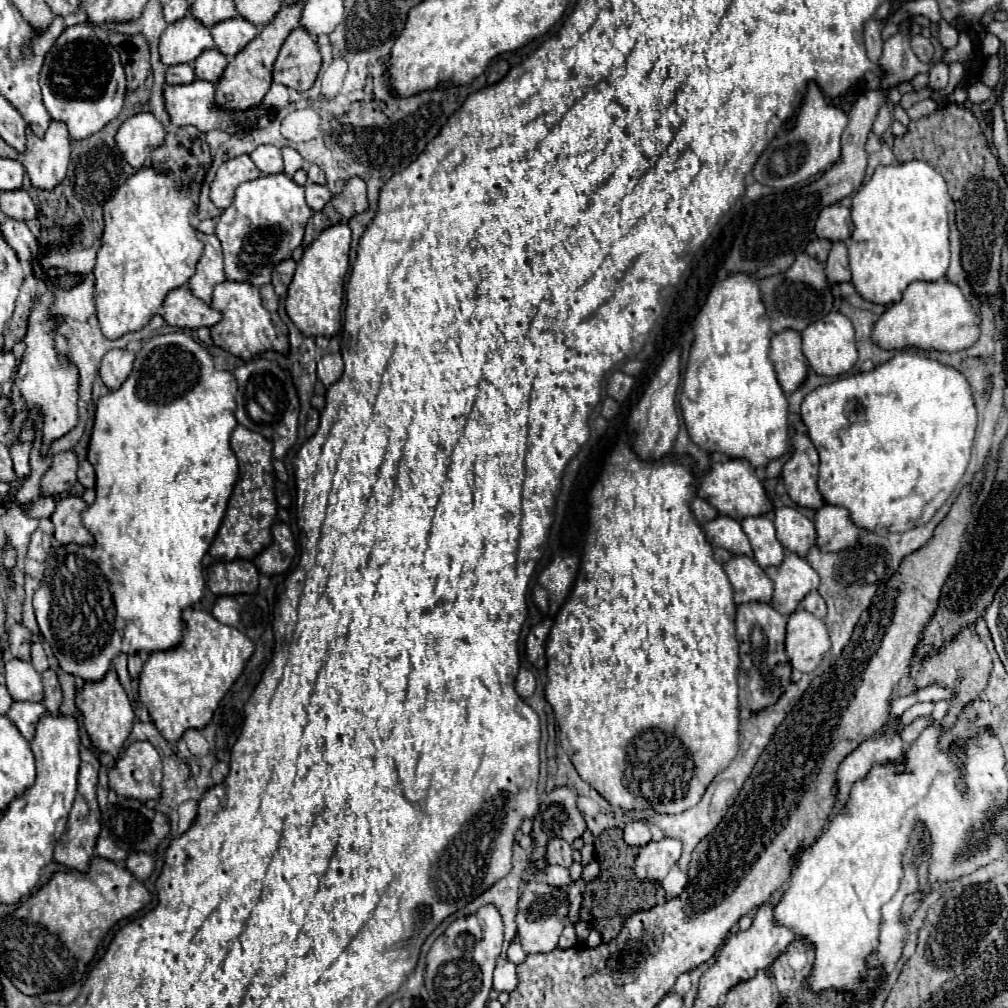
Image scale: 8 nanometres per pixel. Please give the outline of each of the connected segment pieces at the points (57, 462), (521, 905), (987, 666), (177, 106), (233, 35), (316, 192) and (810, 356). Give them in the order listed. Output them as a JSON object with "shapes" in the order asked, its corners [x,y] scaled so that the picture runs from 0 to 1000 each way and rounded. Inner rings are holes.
{"shapes":[[[[73,448],[56,450],[50,466],[42,474],[42,482],[40,482],[42,492],[54,492],[73,482],[75,466],[77,466],[77,452]]],[[[526,873],[520,877],[518,887],[514,891],[514,907],[512,907],[514,927],[512,927],[512,931],[516,933],[522,946],[548,944],[550,940],[554,940],[554,931],[556,931],[562,915],[563,915],[563,893],[562,893],[562,885],[558,881],[550,881],[550,879],[538,877],[534,873]]],[[[956,621],[946,631],[946,635],[937,639],[929,649],[925,649],[923,653],[907,655],[903,671],[909,675],[909,681],[913,681],[913,683],[921,681],[921,679],[933,679],[933,681],[940,681],[948,687],[948,690],[944,692],[942,708],[938,710],[938,714],[935,714],[935,720],[940,724],[946,718],[946,714],[942,714],[942,712],[952,706],[950,696],[966,694],[980,681],[982,667],[984,667],[984,653],[982,653],[982,647],[980,647],[978,639],[972,635],[966,621]]],[[[192,79],[188,83],[163,87],[165,109],[169,113],[171,123],[175,123],[175,125],[188,123],[188,125],[194,125],[198,131],[220,129],[220,131],[244,131],[246,133],[250,129],[250,125],[256,121],[258,105],[252,105],[246,109],[226,109],[226,107],[220,107],[212,101],[212,91],[214,91],[214,83],[204,81],[204,79]]],[[[230,18],[230,20],[222,20],[216,22],[214,26],[210,26],[210,36],[214,42],[214,48],[218,52],[222,52],[222,56],[226,56],[228,60],[248,42],[252,40],[256,34],[256,26],[252,26],[250,22],[242,20],[242,18]]],[[[310,181],[304,183],[304,198],[306,198],[306,204],[312,210],[319,208],[323,204],[323,200],[327,200],[327,196],[329,196],[329,192],[327,192],[327,188],[323,185],[310,183]]],[[[823,310],[815,317],[804,321],[796,329],[796,349],[798,349],[802,361],[806,363],[806,367],[810,371],[833,373],[833,371],[841,369],[851,357],[851,349],[849,349],[849,341],[847,341],[847,329],[845,329],[845,319],[839,313],[835,313],[833,310]]]]}

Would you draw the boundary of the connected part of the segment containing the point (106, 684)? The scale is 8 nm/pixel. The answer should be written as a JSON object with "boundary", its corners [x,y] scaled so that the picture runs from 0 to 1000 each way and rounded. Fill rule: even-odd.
{"boundary":[[[109,663],[105,667],[105,671],[101,675],[95,677],[83,677],[81,685],[75,688],[75,700],[81,704],[83,708],[83,716],[85,716],[85,724],[87,730],[91,734],[91,738],[101,744],[111,748],[113,752],[117,752],[123,734],[127,732],[129,724],[131,724],[131,714],[133,714],[133,704],[131,698],[123,687],[123,683],[117,677],[115,665]]]}

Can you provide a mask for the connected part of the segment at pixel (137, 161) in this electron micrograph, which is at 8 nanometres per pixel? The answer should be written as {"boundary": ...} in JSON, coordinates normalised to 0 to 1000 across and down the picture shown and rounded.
{"boundary":[[[141,111],[127,117],[119,125],[119,131],[115,133],[115,141],[121,155],[135,169],[139,169],[147,161],[151,149],[163,143],[163,137],[165,137],[163,123],[149,111]]]}

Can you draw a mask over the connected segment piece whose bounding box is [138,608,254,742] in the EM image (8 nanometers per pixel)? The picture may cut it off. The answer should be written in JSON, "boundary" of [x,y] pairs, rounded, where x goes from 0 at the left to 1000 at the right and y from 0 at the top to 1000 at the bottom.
{"boundary":[[[185,603],[181,607],[181,635],[171,645],[151,647],[137,671],[137,690],[149,706],[157,726],[167,736],[177,736],[187,722],[200,724],[220,690],[240,669],[244,655],[252,647],[252,639],[234,623],[218,619],[208,607]]]}

